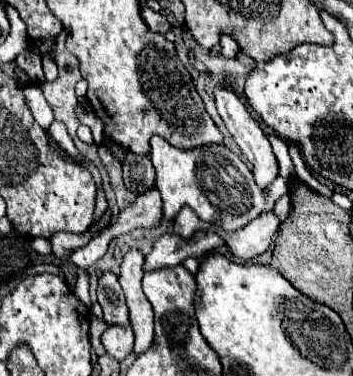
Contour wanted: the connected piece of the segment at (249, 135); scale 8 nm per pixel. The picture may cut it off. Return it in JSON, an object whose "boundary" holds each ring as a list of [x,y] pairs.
{"boundary":[[[214,87],[214,99],[216,99],[216,109],[218,109],[218,115],[222,117],[222,121],[226,123],[230,135],[234,137],[234,141],[238,143],[238,147],[242,149],[242,153],[246,155],[246,159],[254,165],[254,179],[260,187],[266,187],[270,185],[276,177],[278,177],[278,161],[270,149],[270,143],[260,127],[260,123],[250,115],[250,111],[244,107],[244,103],[232,93],[228,91],[226,87]]]}

